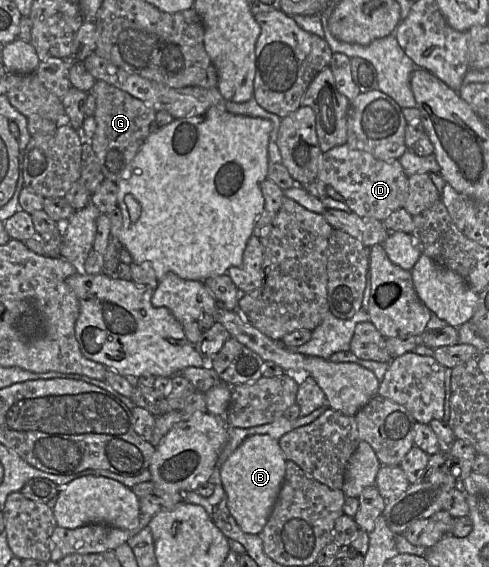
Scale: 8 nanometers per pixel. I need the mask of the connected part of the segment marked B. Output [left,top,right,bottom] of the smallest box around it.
[221,435,286,535]

